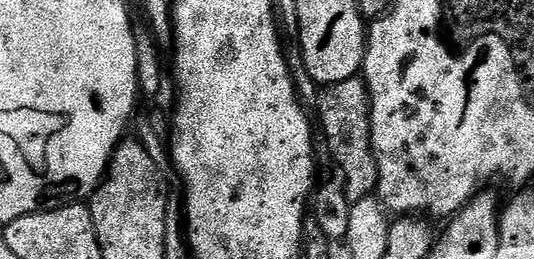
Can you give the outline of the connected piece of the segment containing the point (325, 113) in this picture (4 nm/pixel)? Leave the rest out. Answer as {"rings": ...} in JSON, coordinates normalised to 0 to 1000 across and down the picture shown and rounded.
{"rings":[[[669,293],[605,336],[596,390],[597,417],[596,486],[607,498],[614,579],[624,618],[637,637],[635,668],[652,737],[654,780],[699,761],[704,749],[704,622],[697,602],[697,390],[680,297]]]}

